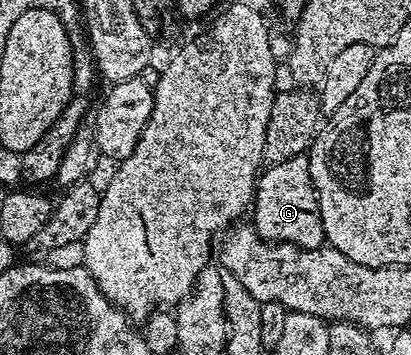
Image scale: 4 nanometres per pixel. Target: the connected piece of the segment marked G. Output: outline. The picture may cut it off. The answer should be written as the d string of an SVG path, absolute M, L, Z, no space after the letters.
M307 155L286 162L267 165L256 181L256 195L250 209L251 223L263 240L277 244L293 244L299 248L325 247L320 203L310 178Z

